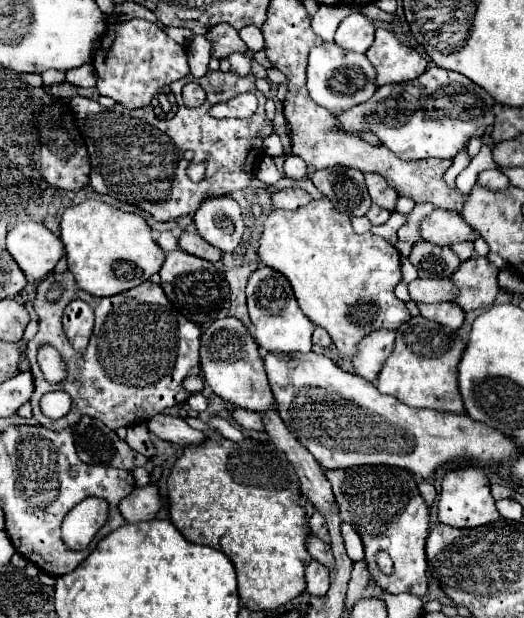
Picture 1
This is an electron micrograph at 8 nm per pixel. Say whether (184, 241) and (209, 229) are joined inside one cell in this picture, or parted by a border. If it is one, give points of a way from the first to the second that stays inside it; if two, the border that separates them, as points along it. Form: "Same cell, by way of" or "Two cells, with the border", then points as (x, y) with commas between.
Two cells, with the border (194, 230), (197, 231), (200, 234), (200, 237), (203, 237), (210, 245), (213, 245), (214, 247), (216, 247), (216, 249), (222, 251), (223, 254)

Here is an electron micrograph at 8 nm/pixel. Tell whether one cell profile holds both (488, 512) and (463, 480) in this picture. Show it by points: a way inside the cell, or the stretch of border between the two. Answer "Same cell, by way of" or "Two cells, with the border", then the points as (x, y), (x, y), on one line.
Same cell, by way of (470, 497)

